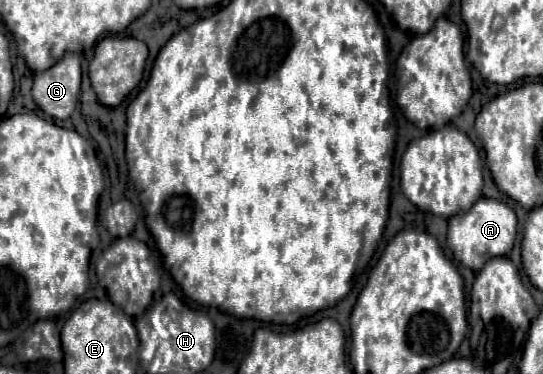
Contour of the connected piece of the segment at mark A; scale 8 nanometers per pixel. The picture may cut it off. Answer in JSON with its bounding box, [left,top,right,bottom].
[447,197,517,273]

